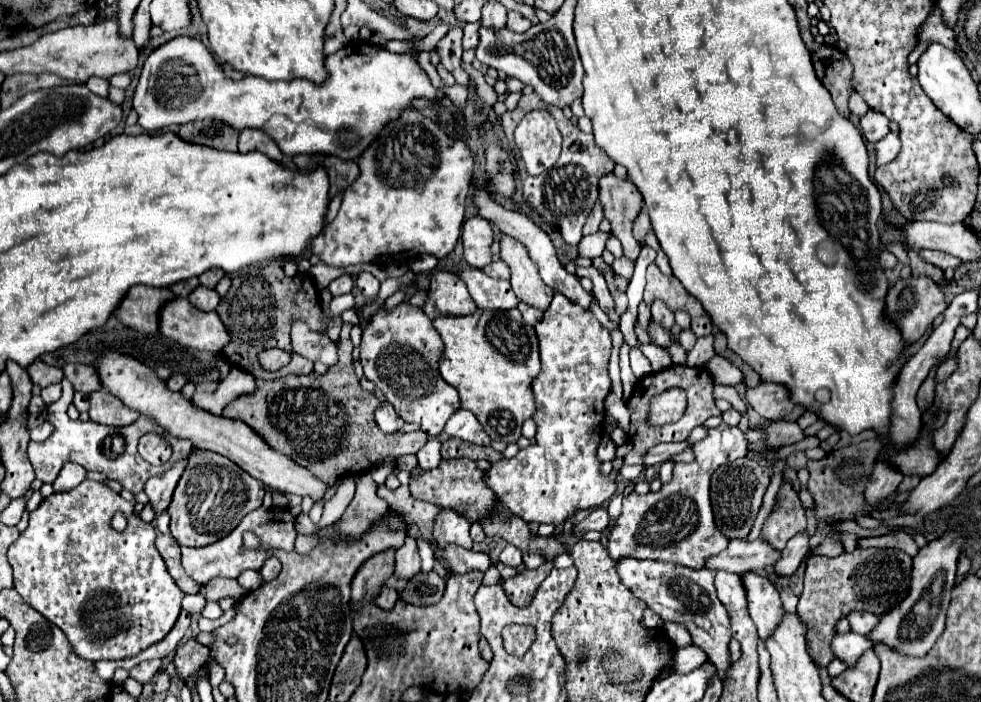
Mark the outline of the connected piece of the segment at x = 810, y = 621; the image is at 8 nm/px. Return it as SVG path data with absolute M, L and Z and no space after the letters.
M856 548L852 554L826 558L812 554L804 574L804 592L798 602L798 616L806 624L806 644L814 664L828 666L834 656L830 640L836 634L836 622L854 610L872 612L876 616L896 606L910 586L912 558L902 550L892 548Z

